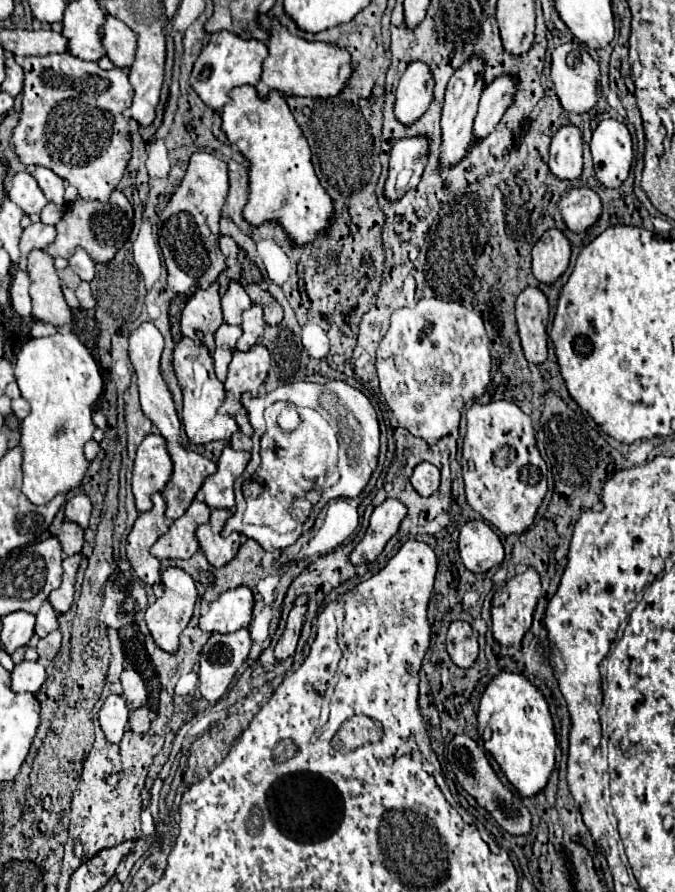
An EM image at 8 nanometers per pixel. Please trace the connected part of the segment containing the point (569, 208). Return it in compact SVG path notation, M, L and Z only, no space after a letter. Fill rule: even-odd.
M577 188L567 192L561 202L559 210L563 216L563 222L573 232L583 232L591 228L599 216L601 216L601 200L599 196L589 188Z

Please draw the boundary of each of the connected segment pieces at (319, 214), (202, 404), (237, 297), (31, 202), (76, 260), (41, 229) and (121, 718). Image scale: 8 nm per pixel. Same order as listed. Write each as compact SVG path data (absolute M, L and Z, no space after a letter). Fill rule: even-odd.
M255 86L233 88L221 120L225 136L231 144L237 144L249 162L249 202L243 208L243 220L253 228L265 222L277 222L297 248L327 234L333 222L335 206L315 174L309 142L295 122L283 94L273 90L267 100L261 100ZM247 112L257 114L257 124L247 120Z
M197 332L196 336L198 340L182 337L173 350L173 370L175 370L175 376L177 376L181 392L183 392L181 422L183 422L185 434L191 444L209 444L213 440L229 442L231 436L239 432L239 426L231 416L219 414L219 408L225 400L225 388L215 376L213 358L211 358L207 346L203 344L203 335L201 332Z
M231 282L227 292L221 298L223 308L223 322L227 324L241 324L241 314L253 306L251 298L247 296L245 288L239 282Z
M25 170L17 172L13 176L9 198L15 204L19 204L25 214L39 214L45 208L45 204L47 204L47 198L43 196L37 180Z
M77 248L75 254L69 258L69 268L73 268L79 274L79 278L87 282L91 282L95 276L95 262L83 248Z
M41 222L27 226L27 228L23 230L21 242L19 242L21 256L19 256L17 268L19 268L19 270L25 270L25 268L27 268L25 256L27 256L31 250L35 250L35 248L45 250L45 248L55 240L55 234L57 234L57 230L55 230L53 226L45 226L45 224L41 224Z
M111 694L99 710L99 724L109 742L119 742L127 730L127 704L121 696Z

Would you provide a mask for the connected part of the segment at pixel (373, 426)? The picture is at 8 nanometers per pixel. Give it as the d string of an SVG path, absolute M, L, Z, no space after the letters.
M333 380L333 382L327 382L327 384L311 384L311 382L297 382L297 384L287 384L287 386L281 386L269 394L261 394L261 396L243 396L243 408L247 410L247 416L249 416L249 422L253 426L253 450L251 450L251 462L247 464L249 470L253 470L253 466L259 466L259 440L265 432L265 420L263 420L263 410L269 408L271 404L275 402L291 402L295 406L307 406L307 408L313 408L317 412L321 412L321 416L331 424L331 428L337 432L337 438L339 438L339 472L341 472L341 478L339 482L329 488L319 506L315 508L315 512L327 504L329 500L333 498L355 498L361 494L361 490L367 486L373 470L377 468L377 456L379 456L379 422L377 422L377 414L375 414L375 408L371 406L371 402L367 400L365 394L361 394L357 388L345 384L345 382L339 382L339 380Z

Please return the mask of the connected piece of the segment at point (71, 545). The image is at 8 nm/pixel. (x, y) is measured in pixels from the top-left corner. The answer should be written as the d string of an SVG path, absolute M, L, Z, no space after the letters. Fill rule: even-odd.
M65 520L59 534L57 534L65 556L73 556L79 554L83 548L83 528L71 520Z

